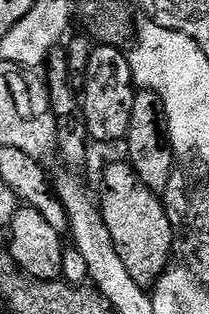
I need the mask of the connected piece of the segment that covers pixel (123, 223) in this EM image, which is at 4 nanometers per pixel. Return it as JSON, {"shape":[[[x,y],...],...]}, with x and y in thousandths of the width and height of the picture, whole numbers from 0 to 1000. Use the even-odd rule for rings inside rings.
{"shape":[[[536,519],[498,545],[498,586],[469,605],[478,675],[526,729],[545,793],[584,818],[622,882],[699,920],[804,860],[833,790],[833,726],[785,662],[785,637],[751,611],[722,608],[660,564],[627,519]]]}

